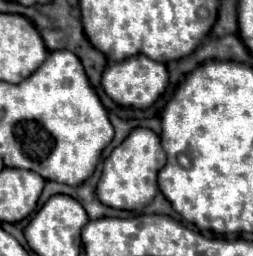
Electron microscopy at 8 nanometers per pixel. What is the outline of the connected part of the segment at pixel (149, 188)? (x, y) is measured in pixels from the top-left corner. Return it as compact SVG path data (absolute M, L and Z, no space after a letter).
M134 128L120 146L112 150L112 154L104 160L102 170L102 194L100 194L100 182L96 188L96 194L102 204L122 210L136 210L144 208L152 202L152 198L158 192L156 176L158 170L166 164L166 152L160 146L160 138L150 128Z

